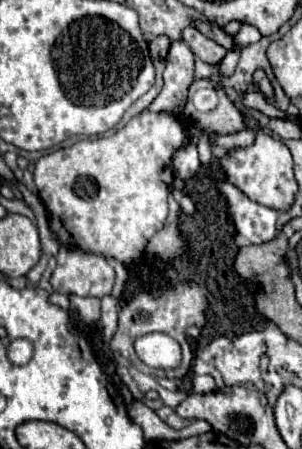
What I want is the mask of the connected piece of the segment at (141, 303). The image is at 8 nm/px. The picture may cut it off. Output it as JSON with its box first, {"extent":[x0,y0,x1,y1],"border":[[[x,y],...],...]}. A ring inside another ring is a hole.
{"extent":[111,283,207,379],"border":[[[179,283],[167,291],[163,291],[159,297],[153,297],[151,293],[147,291],[139,291],[121,311],[119,311],[119,327],[117,327],[117,333],[113,335],[111,339],[111,349],[119,355],[123,355],[125,359],[129,359],[139,371],[143,373],[149,373],[149,375],[155,375],[155,377],[169,377],[171,373],[167,373],[165,369],[151,369],[147,367],[145,363],[141,363],[141,359],[135,355],[135,349],[133,349],[133,339],[145,335],[145,333],[167,333],[171,337],[175,337],[179,343],[181,343],[181,349],[183,349],[183,361],[181,361],[181,367],[177,367],[177,371],[173,371],[173,377],[177,379],[183,379],[189,371],[191,371],[191,365],[193,365],[193,349],[187,341],[187,329],[191,325],[195,327],[203,327],[207,321],[207,289],[197,285],[197,283]]]}

